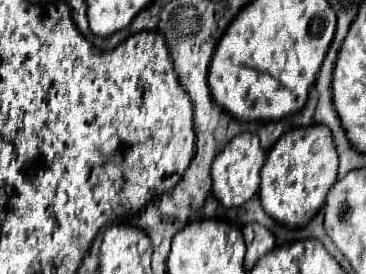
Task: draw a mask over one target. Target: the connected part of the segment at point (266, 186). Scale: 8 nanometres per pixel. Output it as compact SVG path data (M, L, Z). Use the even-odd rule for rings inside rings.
M311 124L309 128L285 132L269 150L261 170L259 198L263 210L287 228L303 228L325 204L325 194L337 180L337 164L337 148L325 124Z

